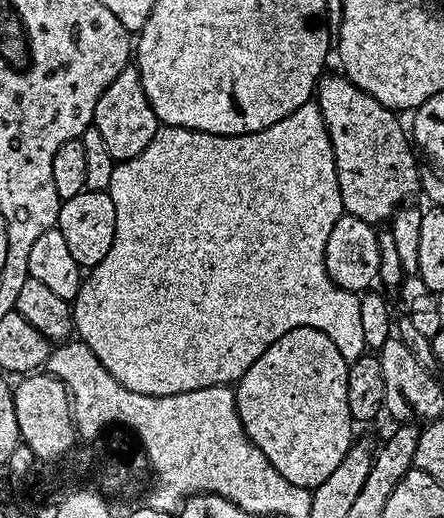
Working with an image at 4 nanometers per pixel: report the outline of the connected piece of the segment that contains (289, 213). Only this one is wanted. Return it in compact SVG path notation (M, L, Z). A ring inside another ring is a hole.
M315 101L302 104L290 116L270 124L270 128L249 134L207 134L190 128L161 125L154 140L150 140L150 144L146 144L138 156L116 163L107 191L114 200L116 213L114 244L110 244L110 252L106 252L100 263L91 267L81 281L78 296L71 303L72 325L79 341L86 343L90 352L98 356L106 372L110 372L118 384L130 388L130 392L140 392L146 396L174 396L178 392L239 383L250 364L254 364L254 360L258 360L258 356L262 356L262 352L266 352L274 340L286 336L286 332L294 332L294 328L314 328L330 336L338 352L342 352L348 362L358 360L366 352L360 294L343 290L334 284L334 280L330 280L326 272L326 240L330 240L334 224L338 224L345 212L336 179L330 136Z

